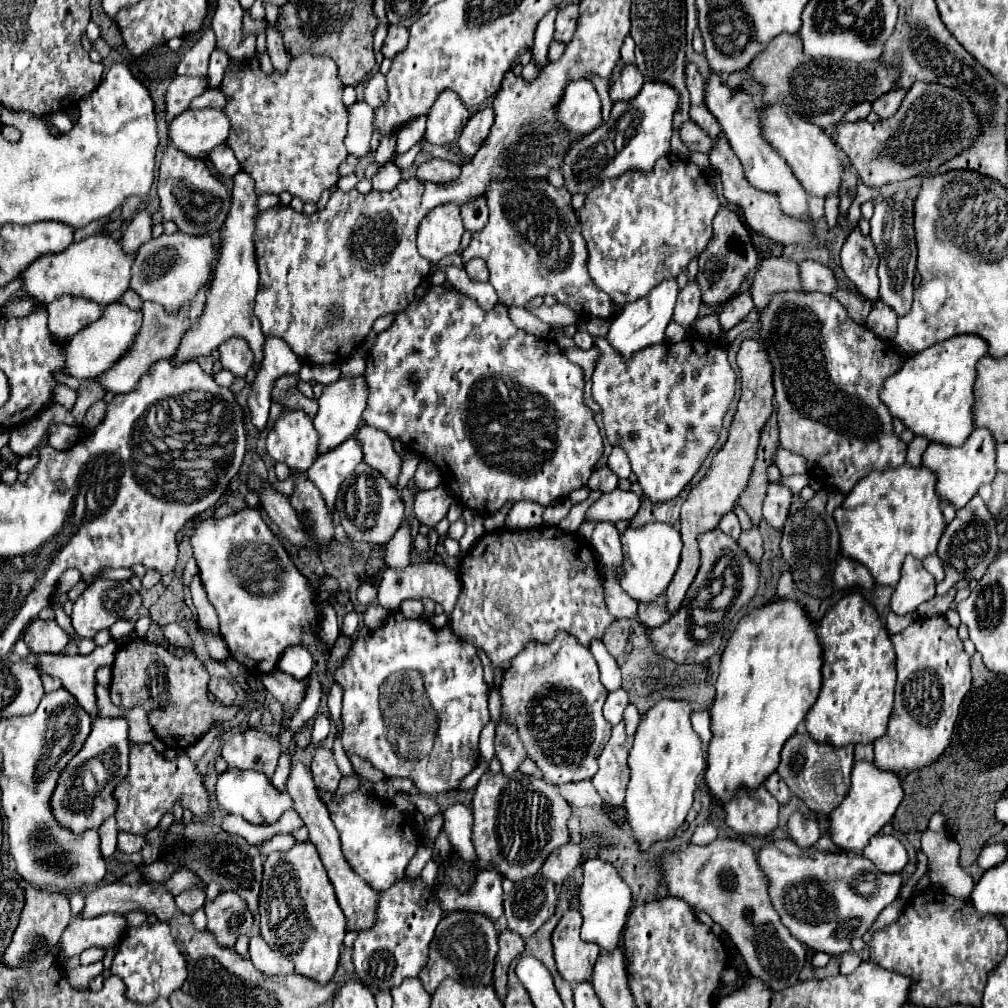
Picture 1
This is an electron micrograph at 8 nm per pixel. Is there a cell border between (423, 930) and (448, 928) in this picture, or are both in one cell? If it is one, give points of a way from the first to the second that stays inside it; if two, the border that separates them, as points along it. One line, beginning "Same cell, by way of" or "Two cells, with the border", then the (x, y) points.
Two cells, with the border (418, 977), (422, 970), (426, 968), (431, 941), (434, 939), (436, 928), (442, 921), (445, 913)

